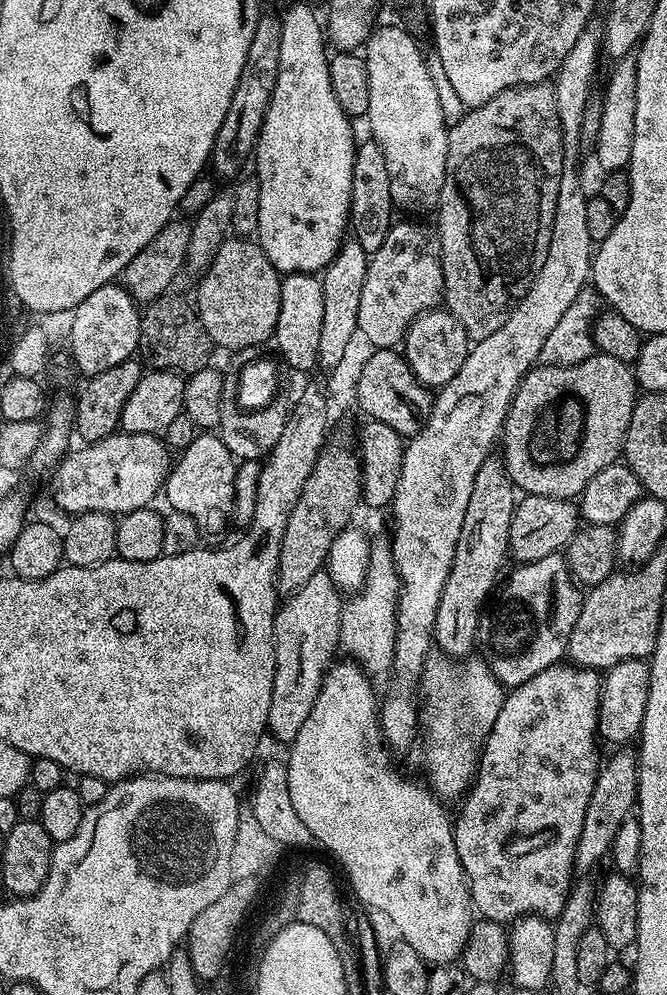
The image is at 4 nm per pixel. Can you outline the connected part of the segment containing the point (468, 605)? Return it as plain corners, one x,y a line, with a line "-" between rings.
496,454
488,456
474,478
466,518
462,518
462,534
458,534
458,546
454,546
454,562
442,586
442,598
438,598
438,614
434,618
432,639
439,651
449,658
467,657
471,653
468,651
477,647
480,614
505,571
504,559
510,556
510,522
517,503
518,489
503,459

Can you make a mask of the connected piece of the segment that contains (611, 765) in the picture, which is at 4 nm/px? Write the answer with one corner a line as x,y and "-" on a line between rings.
616,750
612,757
605,759
596,776
594,794
590,794
590,806
586,806
586,818
582,818
582,834
578,834
578,850
574,854
574,869
577,873
588,874
591,868
600,864
600,859
607,857
612,850
619,827
624,819
633,815
637,807
638,774
640,765
635,751

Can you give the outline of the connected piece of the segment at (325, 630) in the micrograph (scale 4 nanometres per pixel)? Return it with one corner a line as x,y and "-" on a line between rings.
321,570
302,586
302,590
291,593
288,600
279,605
274,622
274,690
270,694
270,714
267,731
284,746
291,745
302,730
302,722
314,710
318,694
322,690
324,676
333,663
340,642
341,589
337,588
327,571

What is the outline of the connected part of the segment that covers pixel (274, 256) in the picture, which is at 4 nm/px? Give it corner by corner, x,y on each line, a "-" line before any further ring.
292,4
285,12
282,12
280,29
282,30
282,42
278,46
278,82
272,88
270,106
266,110
266,118
262,122
260,136
256,139
256,151
254,153
254,165
256,164
254,178
260,187
260,193
258,194
258,226
255,235
258,237
260,249
264,251
266,258
270,258
270,262
276,267
277,272
281,274
289,272
320,274
338,254
338,250
344,243
346,233
350,228
348,219
350,178
354,174
354,158
356,157
358,140
352,137
353,121
342,110
342,106
338,106
338,98
334,98
334,86
330,86
330,66
328,65
330,52
326,47
326,28
321,17
319,20
316,17
315,10
308,4

